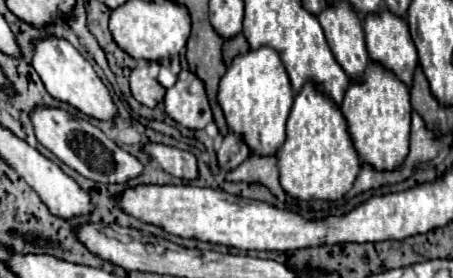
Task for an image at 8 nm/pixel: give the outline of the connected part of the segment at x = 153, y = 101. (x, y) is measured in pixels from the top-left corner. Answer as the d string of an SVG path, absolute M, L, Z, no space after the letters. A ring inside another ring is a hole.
M138 65L132 75L130 75L130 89L132 89L132 95L148 105L148 107L156 107L158 103L164 101L164 91L166 87L162 87L158 83L158 79L150 77L150 69L148 65Z

